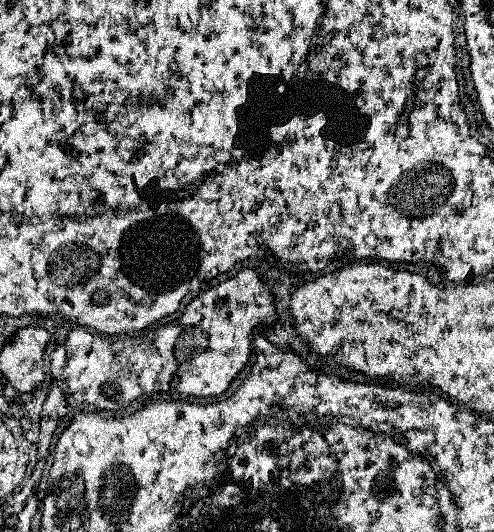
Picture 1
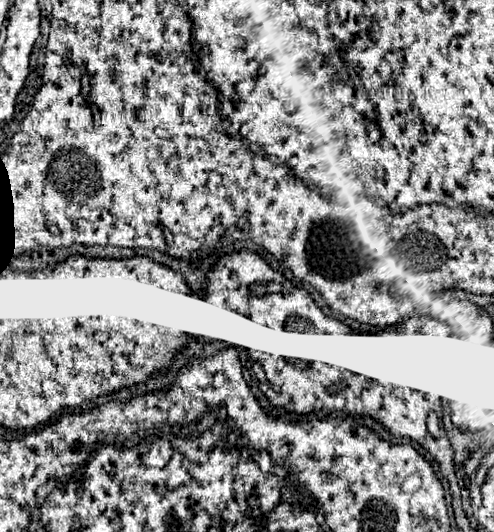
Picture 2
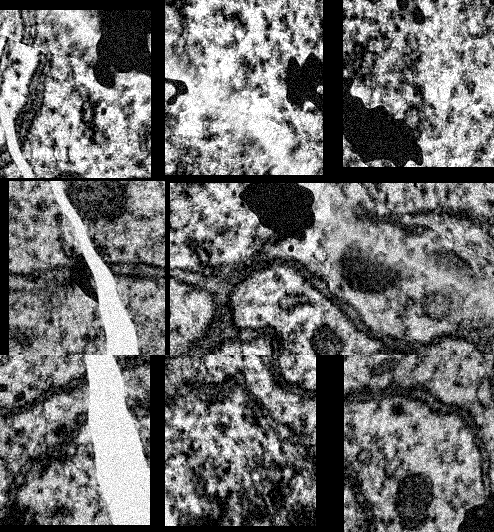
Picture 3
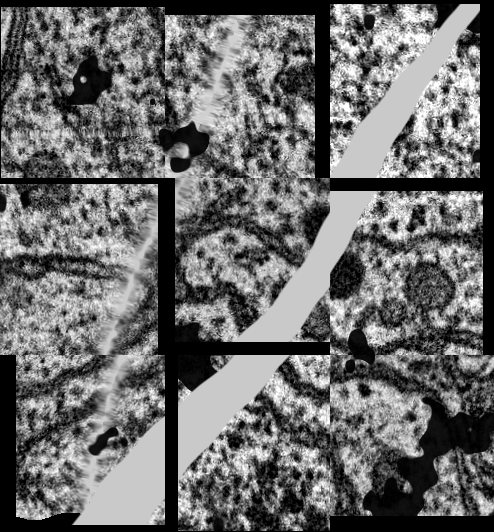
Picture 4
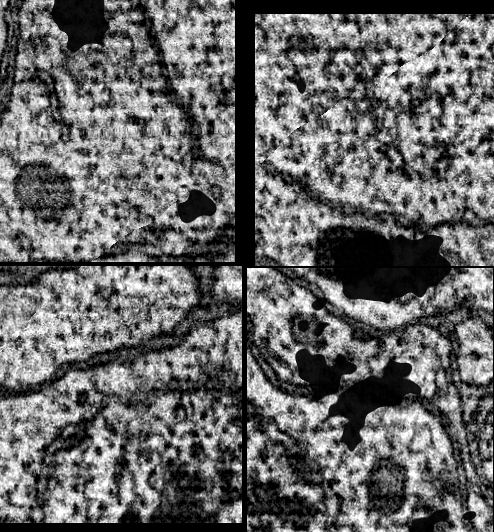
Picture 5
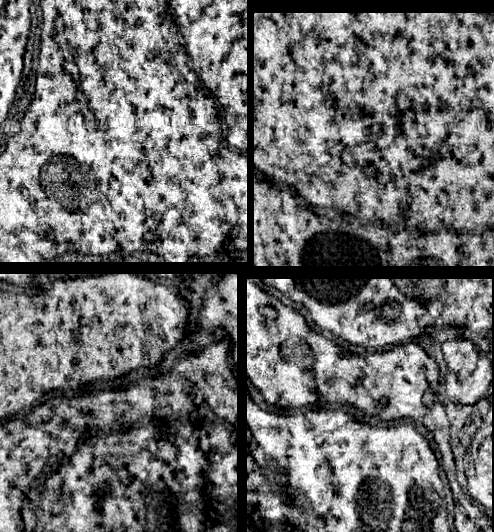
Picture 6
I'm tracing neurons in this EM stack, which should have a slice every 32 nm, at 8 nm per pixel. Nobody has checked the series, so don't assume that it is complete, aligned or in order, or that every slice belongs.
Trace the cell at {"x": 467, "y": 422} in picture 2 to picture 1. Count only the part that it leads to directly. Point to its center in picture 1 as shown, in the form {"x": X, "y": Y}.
{"x": 21, "y": 361}

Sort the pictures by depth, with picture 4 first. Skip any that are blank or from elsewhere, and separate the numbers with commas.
4, 3, 2, 5, 6, 1

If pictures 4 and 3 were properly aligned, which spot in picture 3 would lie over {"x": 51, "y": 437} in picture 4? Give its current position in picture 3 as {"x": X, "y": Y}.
{"x": 41, "y": 460}

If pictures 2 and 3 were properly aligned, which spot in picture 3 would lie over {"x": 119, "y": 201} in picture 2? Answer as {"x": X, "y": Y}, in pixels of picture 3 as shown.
{"x": 149, "y": 220}

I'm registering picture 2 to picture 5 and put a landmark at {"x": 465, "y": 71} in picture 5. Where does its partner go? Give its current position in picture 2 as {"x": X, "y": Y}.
{"x": 444, "y": 40}

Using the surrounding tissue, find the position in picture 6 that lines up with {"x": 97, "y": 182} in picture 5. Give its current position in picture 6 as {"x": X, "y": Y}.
{"x": 122, "y": 172}

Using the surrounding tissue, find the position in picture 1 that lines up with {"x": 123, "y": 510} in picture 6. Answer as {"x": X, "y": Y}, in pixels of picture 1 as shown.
{"x": 359, "y": 503}

